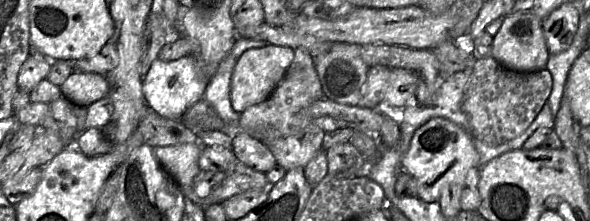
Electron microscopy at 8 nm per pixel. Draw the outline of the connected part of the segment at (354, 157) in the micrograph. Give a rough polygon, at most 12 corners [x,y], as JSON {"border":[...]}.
{"border":[[350,143],[323,152],[328,174],[367,177],[372,164]]}

